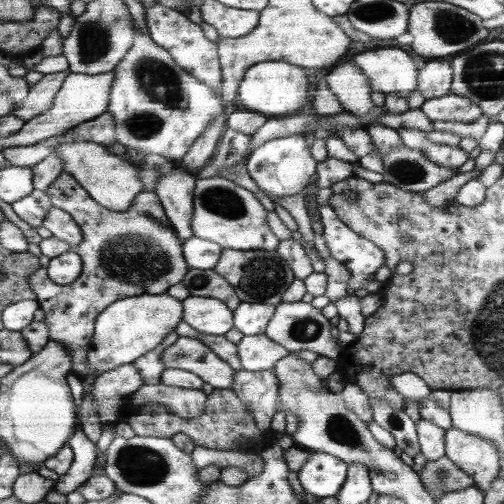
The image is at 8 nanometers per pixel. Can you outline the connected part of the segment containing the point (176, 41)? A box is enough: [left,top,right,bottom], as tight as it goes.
[147,3,224,89]

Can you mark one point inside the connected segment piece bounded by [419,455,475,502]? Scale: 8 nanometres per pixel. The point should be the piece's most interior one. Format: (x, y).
(440, 476)

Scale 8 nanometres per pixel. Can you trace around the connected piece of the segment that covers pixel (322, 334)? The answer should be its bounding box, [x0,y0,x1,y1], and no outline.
[264,300,343,360]

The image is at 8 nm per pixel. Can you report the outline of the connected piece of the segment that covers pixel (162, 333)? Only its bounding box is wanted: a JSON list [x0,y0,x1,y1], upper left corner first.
[87,293,186,375]

